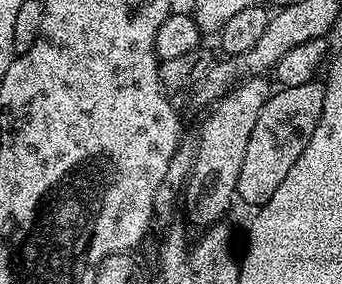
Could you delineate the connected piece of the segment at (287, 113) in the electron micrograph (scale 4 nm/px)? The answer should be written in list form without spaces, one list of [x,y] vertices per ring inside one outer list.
[[[316,80],[309,84],[284,86],[276,89],[261,108],[257,124],[249,136],[249,148],[245,148],[245,161],[241,163],[241,176],[237,176],[235,193],[238,201],[250,208],[258,208],[277,192],[281,180],[289,176],[289,168],[297,164],[297,156],[305,152],[305,144],[313,136],[321,120],[321,108],[325,104],[325,85]]]

